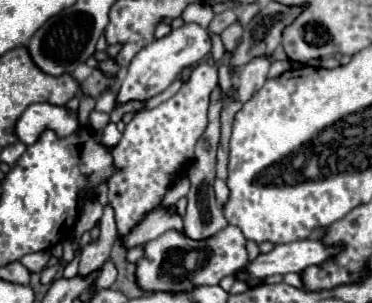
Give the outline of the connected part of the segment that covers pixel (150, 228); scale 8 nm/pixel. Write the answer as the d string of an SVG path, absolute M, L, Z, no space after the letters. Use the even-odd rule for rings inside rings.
M156 208L154 212L150 212L150 216L144 216L142 224L138 224L138 228L134 228L134 232L124 236L122 242L126 244L126 248L134 248L134 246L146 244L146 242L162 236L166 230L182 232L184 230L182 218L174 212L174 208L170 208L170 210Z

